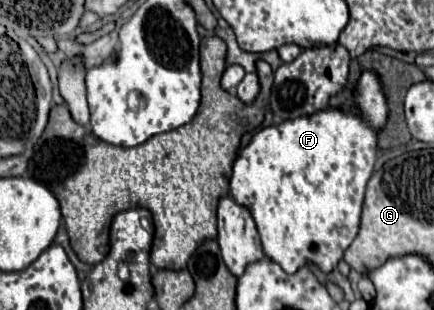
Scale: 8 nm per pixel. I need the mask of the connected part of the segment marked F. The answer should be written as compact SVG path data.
M365 71L361 75L355 101L363 117L327 109L319 111L319 115L299 117L295 121L257 131L253 141L241 149L233 165L229 191L231 197L249 209L257 225L265 255L279 263L281 269L289 275L307 265L315 265L319 271L331 273L359 233L365 189L377 155L377 133L387 121L387 101L375 73Z

